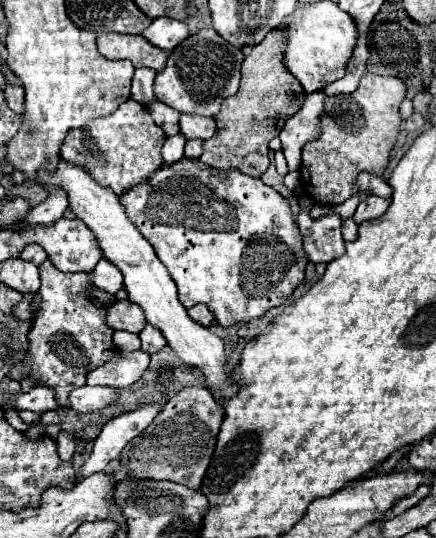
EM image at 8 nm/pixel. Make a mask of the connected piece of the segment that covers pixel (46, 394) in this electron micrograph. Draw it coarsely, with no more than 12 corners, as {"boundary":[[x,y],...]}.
{"boundary":[[36,384],[18,394],[16,410],[58,410],[54,390]]}

